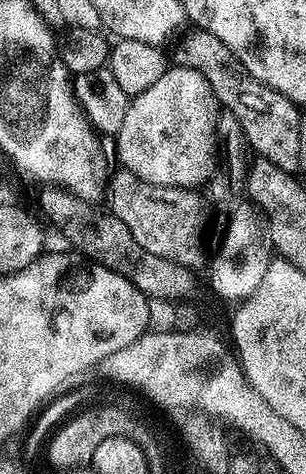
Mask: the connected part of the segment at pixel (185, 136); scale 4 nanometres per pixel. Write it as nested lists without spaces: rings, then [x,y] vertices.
[[[172,65],[157,80],[157,84],[145,88],[145,92],[134,95],[128,101],[127,111],[121,120],[115,146],[119,149],[122,169],[136,174],[142,182],[158,186],[186,186],[199,188],[210,183],[217,161],[217,120],[220,112],[219,101],[213,88],[201,72],[188,66]]]

